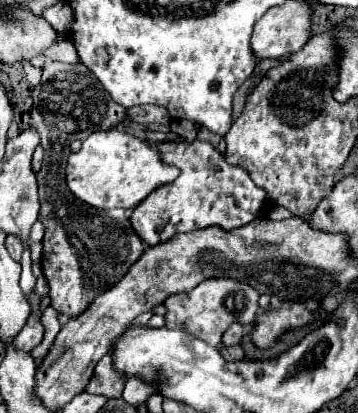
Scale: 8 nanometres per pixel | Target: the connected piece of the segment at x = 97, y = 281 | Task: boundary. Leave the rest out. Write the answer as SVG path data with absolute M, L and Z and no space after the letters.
M46 62L40 84L32 88L30 120L40 134L44 160L36 172L40 192L40 222L46 228L42 270L50 286L50 306L64 316L78 316L88 304L112 288L130 266L142 256L142 240L130 226L128 210L98 210L76 200L66 186L66 158L70 156L70 138L88 138L94 130L110 130L126 120L126 108L116 104L102 84L84 68L84 64Z

